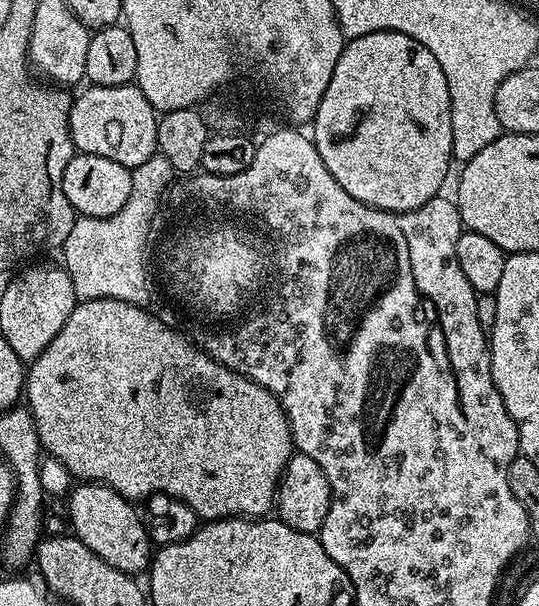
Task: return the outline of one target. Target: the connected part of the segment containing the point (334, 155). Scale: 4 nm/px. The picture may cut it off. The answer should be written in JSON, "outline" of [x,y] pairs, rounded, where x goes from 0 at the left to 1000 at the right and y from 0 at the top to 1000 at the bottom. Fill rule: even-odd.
{"outline":[[[737,50],[686,53],[640,68],[635,92],[620,106],[620,125],[605,144],[605,158],[575,203],[575,226],[612,277],[612,290],[681,340],[724,350],[783,343],[818,318],[831,272],[840,272],[835,211],[835,145],[813,99],[776,66]]]}

